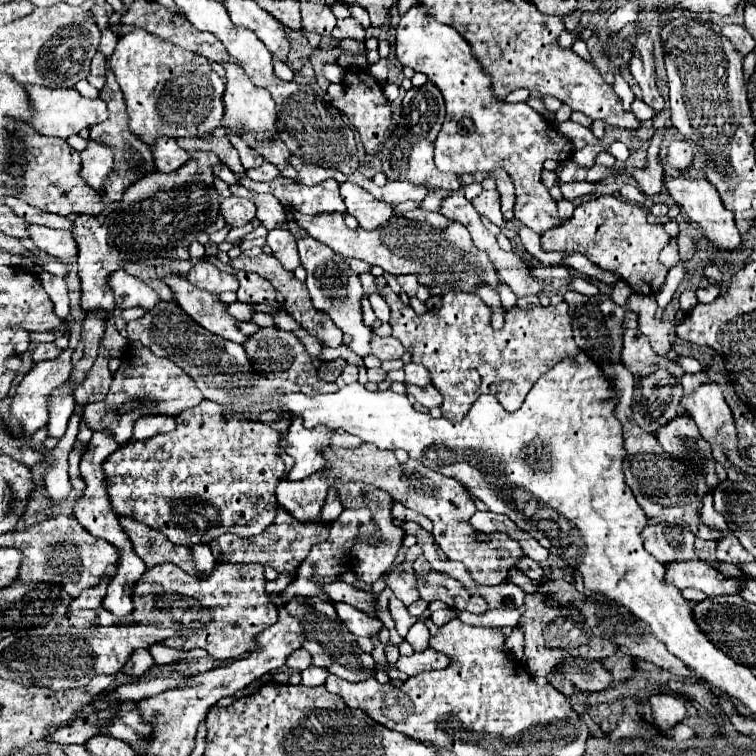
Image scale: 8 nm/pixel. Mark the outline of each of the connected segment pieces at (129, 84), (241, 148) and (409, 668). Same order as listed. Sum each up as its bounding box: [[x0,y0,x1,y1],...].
[[109,28,225,146],[229,134,263,170],[393,648,451,676]]

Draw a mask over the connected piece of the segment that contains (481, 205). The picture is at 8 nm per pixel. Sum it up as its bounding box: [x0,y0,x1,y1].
[473,190,505,226]

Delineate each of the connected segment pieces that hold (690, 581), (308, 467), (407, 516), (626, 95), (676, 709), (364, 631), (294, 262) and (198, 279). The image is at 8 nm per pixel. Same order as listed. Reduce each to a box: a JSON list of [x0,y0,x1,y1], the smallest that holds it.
[[665,562,739,596],[285,416,331,482],[391,501,433,532],[613,72,635,110],[649,694,686,726],[335,602,383,638],[267,228,301,270],[187,260,239,294]]

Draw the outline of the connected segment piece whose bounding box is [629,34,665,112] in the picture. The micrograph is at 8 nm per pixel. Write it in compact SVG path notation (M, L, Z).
M637 34L633 58L629 62L631 74L643 90L643 100L655 108L655 112L665 106L663 96L655 86L655 66L653 66L653 42L647 34Z

